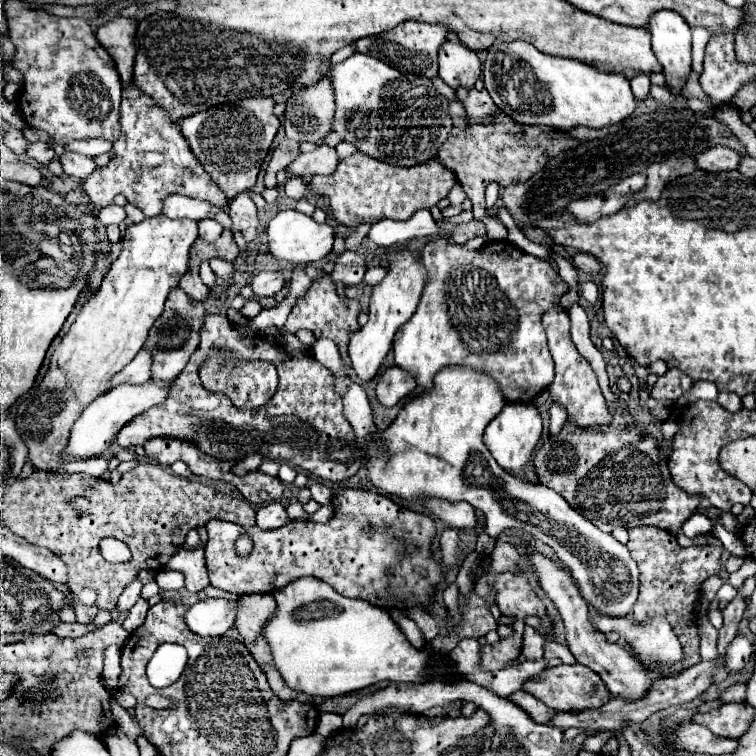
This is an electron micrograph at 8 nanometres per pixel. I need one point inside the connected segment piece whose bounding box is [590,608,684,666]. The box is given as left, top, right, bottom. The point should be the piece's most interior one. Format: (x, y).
(654, 640)

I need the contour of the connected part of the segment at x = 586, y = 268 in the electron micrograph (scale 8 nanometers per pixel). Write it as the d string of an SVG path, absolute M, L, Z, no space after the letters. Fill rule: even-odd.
M576 254L572 258L572 264L574 264L576 270L580 270L580 272L584 272L588 276L600 272L600 262L594 256L590 256L590 254Z

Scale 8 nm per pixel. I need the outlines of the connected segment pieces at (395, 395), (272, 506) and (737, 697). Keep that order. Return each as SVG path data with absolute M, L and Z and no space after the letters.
M390 366L384 370L384 374L378 380L376 386L376 398L384 404L384 406L394 406L398 404L408 392L412 392L416 388L414 378L404 372L398 366Z
M270 502L258 508L256 512L256 524L264 530L272 530L272 528L280 528L284 524L288 524L288 514L286 508L280 502Z
M734 684L726 688L718 698L722 702L744 702L744 694L746 694L746 684Z

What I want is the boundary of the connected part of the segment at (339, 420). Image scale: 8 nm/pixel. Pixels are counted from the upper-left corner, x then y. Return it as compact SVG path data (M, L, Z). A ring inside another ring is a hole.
M206 316L206 324L200 332L202 342L198 346L198 350L192 354L190 362L186 364L184 372L176 378L176 384L172 386L172 392L168 394L168 400L156 408L150 408L148 412L136 416L134 420L130 420L118 434L116 434L116 444L122 448L130 448L130 446L142 446L148 438L156 438L156 436L172 436L172 438L180 438L180 440L188 440L194 442L196 446L200 446L202 452L220 458L220 460L236 460L242 456L248 456L252 452L260 452L266 458L272 456L274 460L284 460L284 462L292 462L296 468L306 470L318 478L330 480L330 482L342 482L352 478L360 466L362 466L362 452L354 440L354 430L350 426L350 422L344 418L342 414L342 398L334 392L334 378L330 374L328 368L324 368L320 362L316 362L312 356L288 356L286 350L282 346L270 344L264 338L242 338L236 328L228 322L226 316ZM230 348L236 356L244 358L244 360L268 360L276 366L278 370L278 378L280 378L280 386L274 392L274 396L260 408L254 410L238 410L232 406L232 402L224 396L224 394L214 394L204 390L204 386L200 384L198 378L198 370L200 364L206 360L206 350L226 350Z

